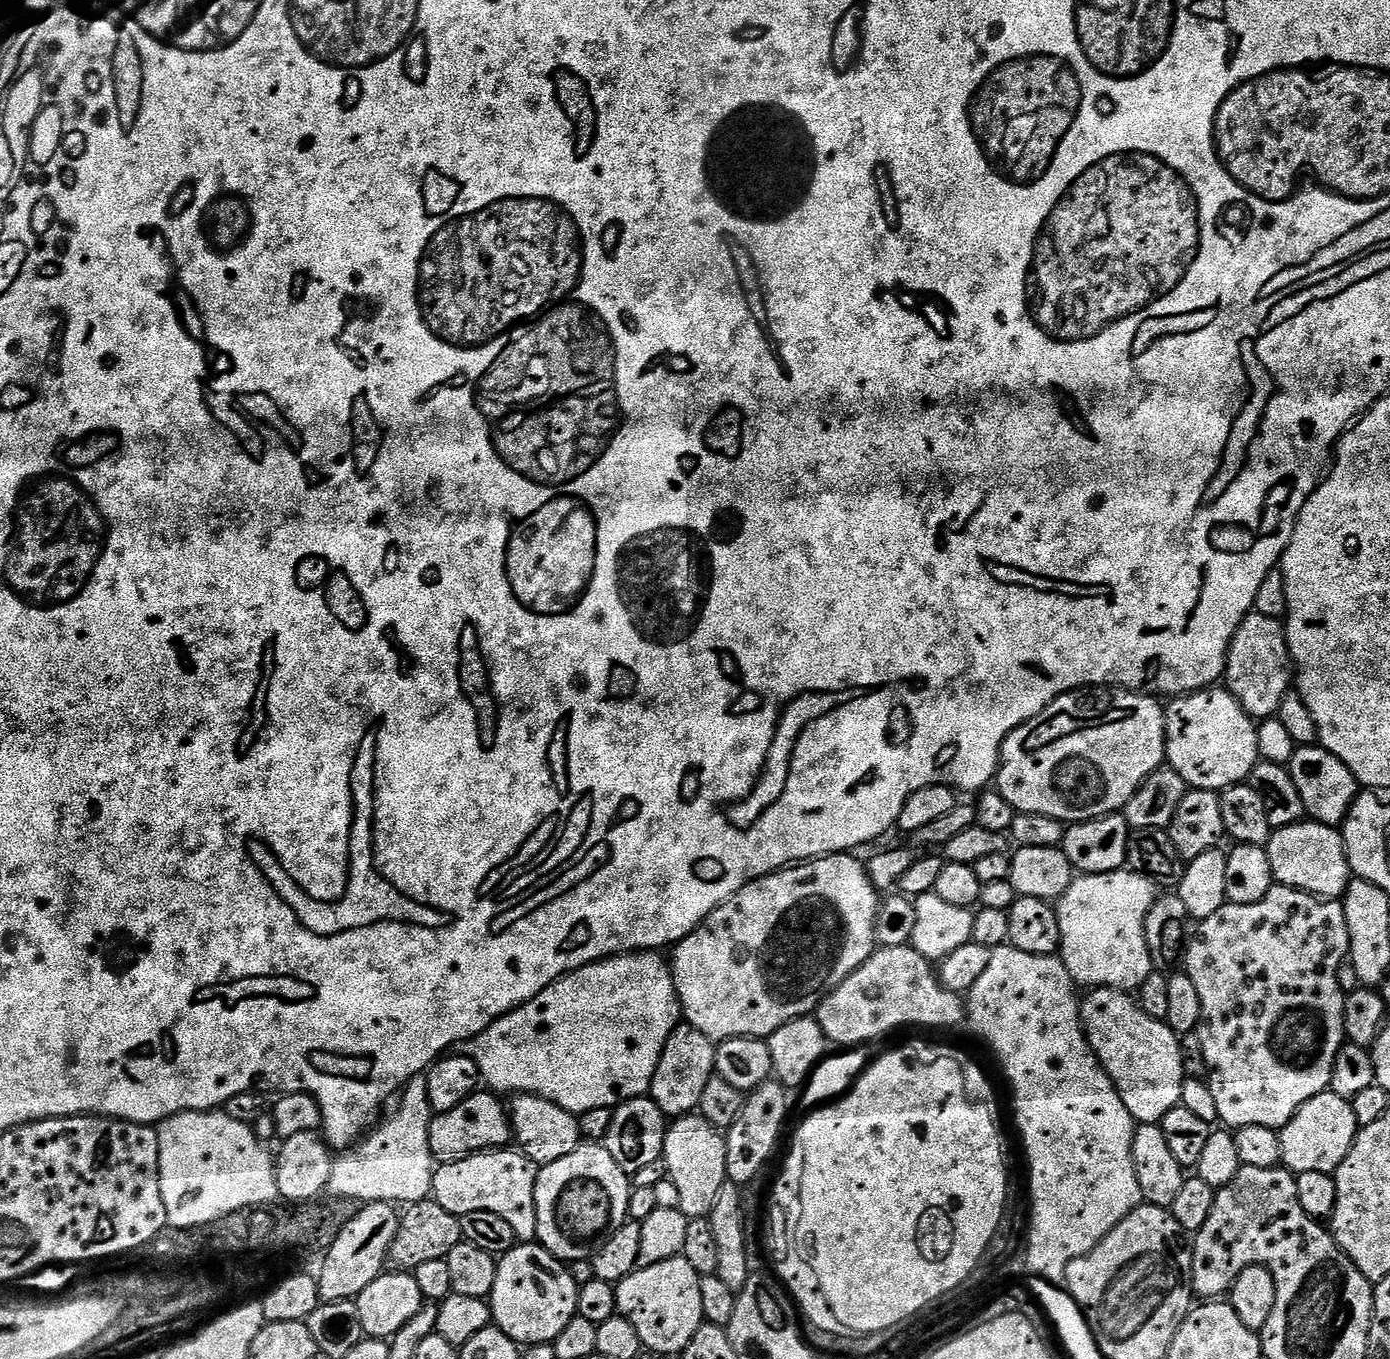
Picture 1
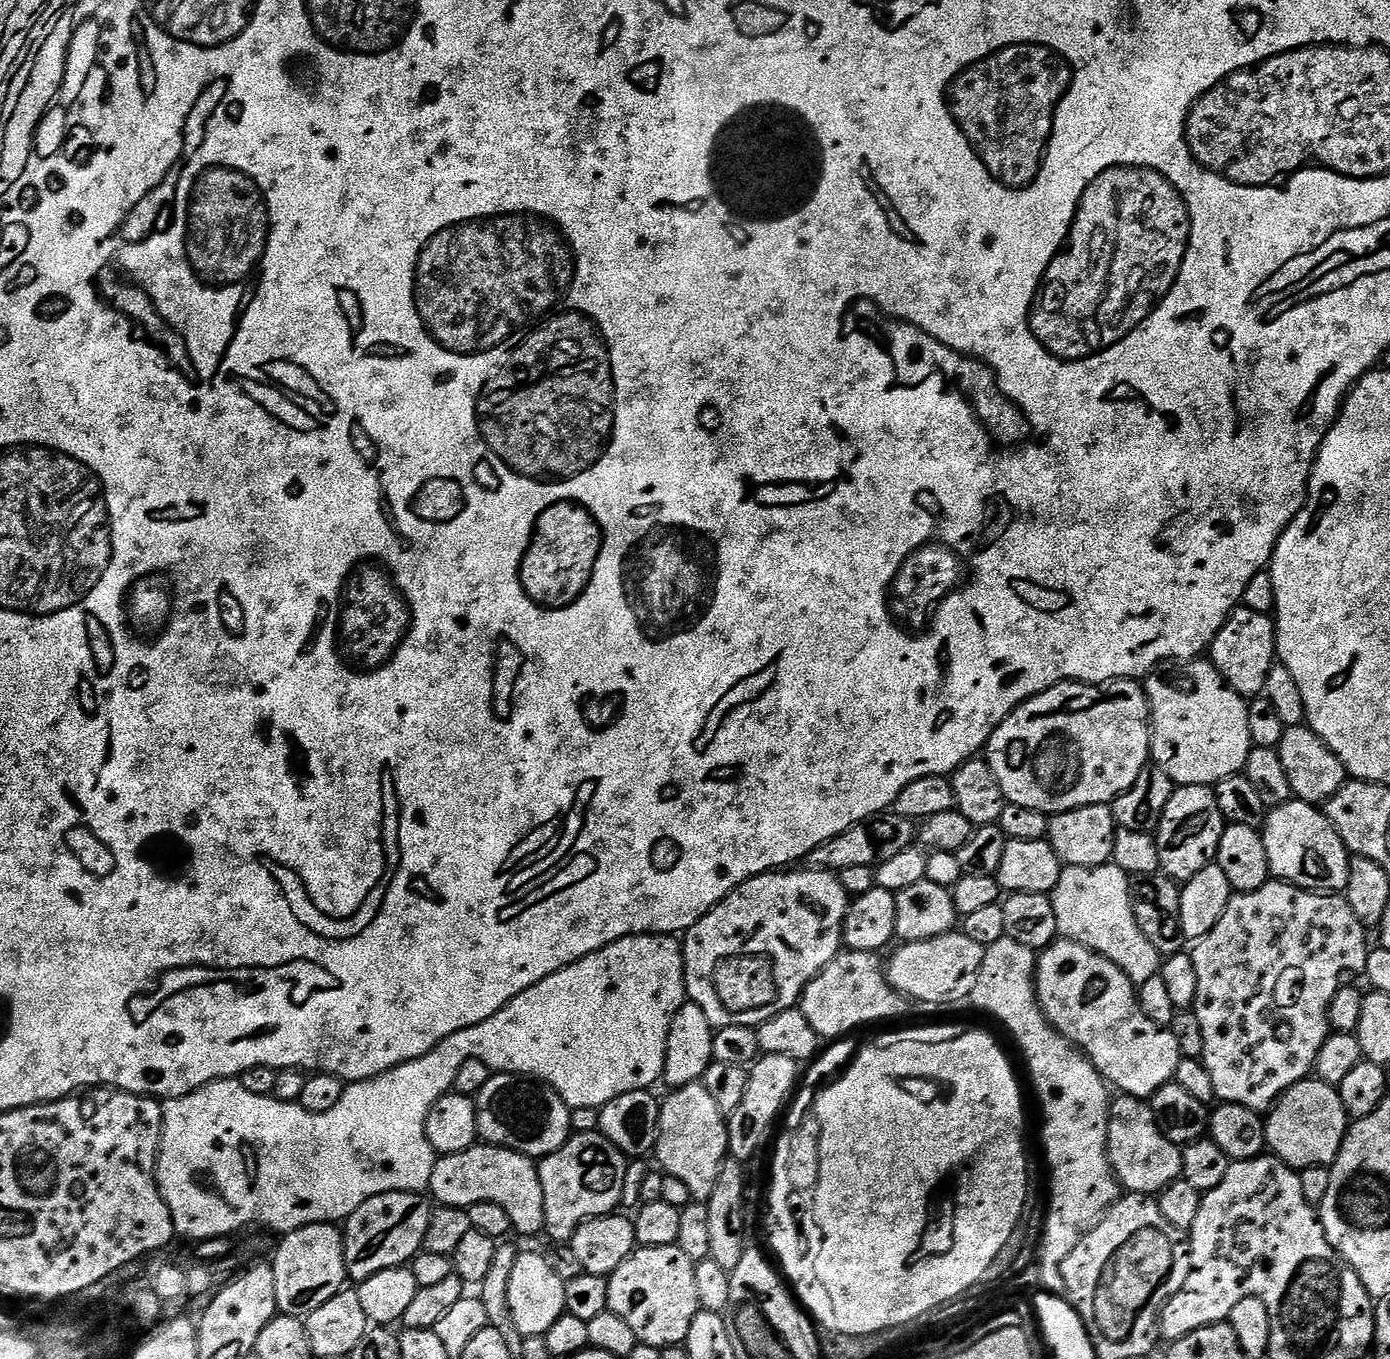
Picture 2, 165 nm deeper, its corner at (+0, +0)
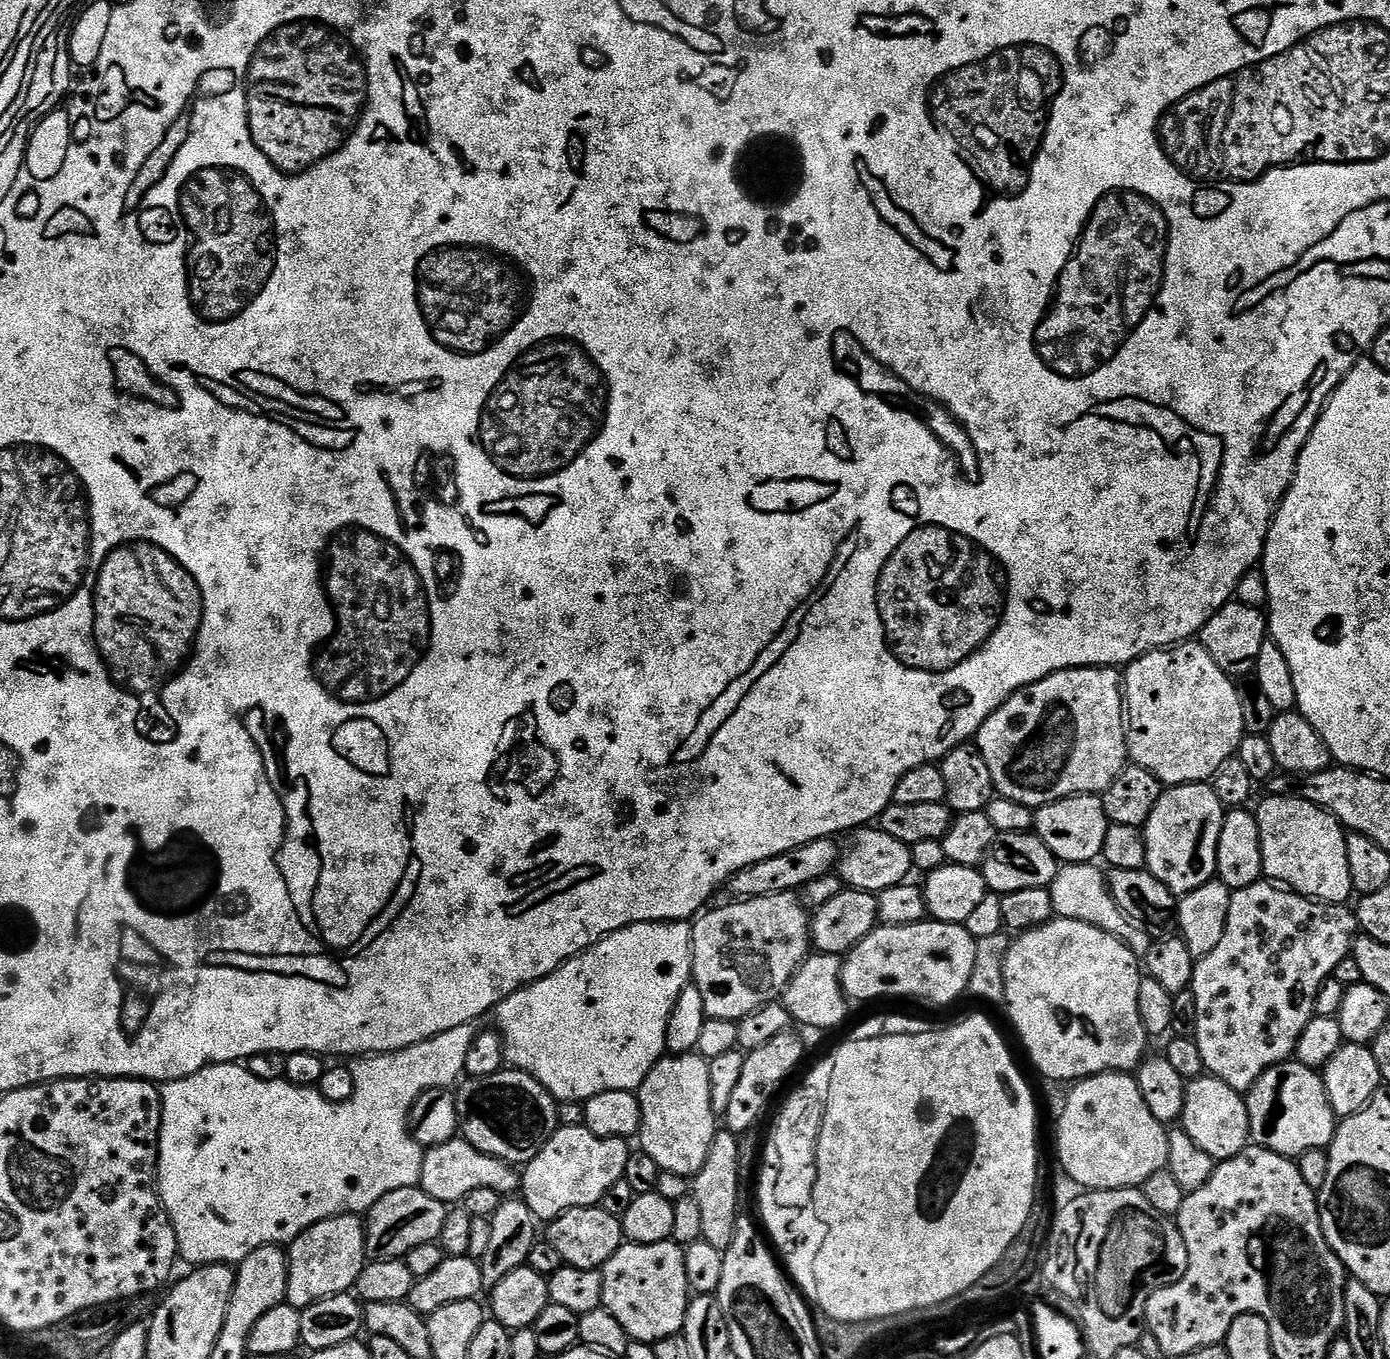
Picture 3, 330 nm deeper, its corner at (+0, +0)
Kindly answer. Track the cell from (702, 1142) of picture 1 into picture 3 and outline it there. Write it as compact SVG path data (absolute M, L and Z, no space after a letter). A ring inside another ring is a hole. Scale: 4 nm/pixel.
M685 1054L682 1056L665 1055L646 1074L646 1082L638 1090L640 1109L642 1110L642 1122L638 1133L639 1147L654 1162L658 1162L661 1172L673 1172L689 1178L695 1178L698 1170L706 1162L706 1154L710 1154L710 1146L714 1142L718 1131L718 1117L710 1106L710 1070L708 1061L699 1054Z

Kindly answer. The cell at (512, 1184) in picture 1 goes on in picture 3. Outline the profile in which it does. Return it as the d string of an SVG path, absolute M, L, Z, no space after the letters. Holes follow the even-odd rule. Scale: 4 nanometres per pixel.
M457 1138L425 1151L419 1187L430 1194L430 1198L438 1198L438 1202L446 1206L456 1206L466 1198L466 1194L483 1188L498 1190L504 1198L511 1197L521 1191L522 1176L505 1160L482 1154L482 1150L470 1146L467 1140Z

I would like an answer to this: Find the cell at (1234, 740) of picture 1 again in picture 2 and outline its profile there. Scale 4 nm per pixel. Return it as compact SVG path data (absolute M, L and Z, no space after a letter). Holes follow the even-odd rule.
M1193 658L1164 670L1153 671L1146 680L1154 763L1170 774L1176 786L1214 786L1227 776L1243 773L1254 747L1250 738L1249 701L1239 696L1207 659Z

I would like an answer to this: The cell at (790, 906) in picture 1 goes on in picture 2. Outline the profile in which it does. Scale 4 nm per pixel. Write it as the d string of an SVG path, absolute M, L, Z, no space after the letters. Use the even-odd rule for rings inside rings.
M773 870L762 876L753 876L752 879L745 880L723 900L719 900L708 913L701 916L693 928L683 933L684 991L691 1003L702 1006L702 1014L706 1014L706 1022L710 1022L713 1029L726 1026L746 1026L757 1029L762 1022L774 1018L774 1014L782 1014L787 1008L797 1007L800 997L804 994L804 987L818 974L822 974L822 970L826 970L826 966L830 966L830 962L835 956L840 955L844 943L844 919L848 913L850 897L848 891L841 886L839 875L827 870L792 871L796 870Z

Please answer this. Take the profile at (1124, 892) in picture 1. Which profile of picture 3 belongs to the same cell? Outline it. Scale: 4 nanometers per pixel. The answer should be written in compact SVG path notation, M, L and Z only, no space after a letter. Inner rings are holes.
M1064 864L1060 873L1050 885L1052 894L1052 910L1059 919L1086 922L1090 926L1098 926L1098 930L1106 930L1114 938L1118 938L1137 958L1142 958L1150 950L1153 937L1149 936L1138 922L1131 920L1114 902L1108 889L1108 877L1103 867L1096 868L1090 864Z

